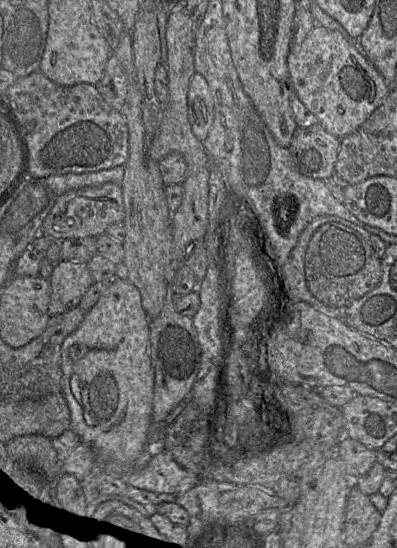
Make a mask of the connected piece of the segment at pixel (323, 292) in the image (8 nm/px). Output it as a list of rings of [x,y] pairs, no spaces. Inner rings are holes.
[[[342,218],[339,222],[326,222],[313,231],[306,250],[304,273],[308,290],[331,307],[346,308],[381,282],[381,259],[375,254],[370,241],[356,230],[356,226]]]

